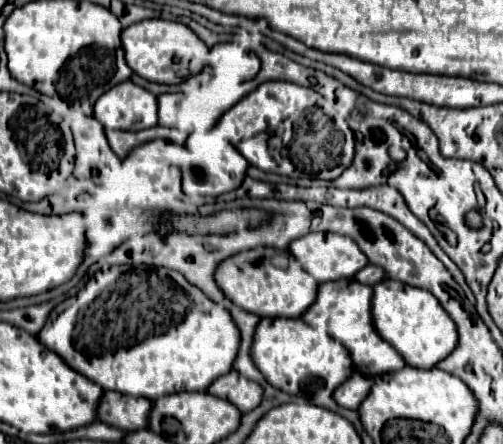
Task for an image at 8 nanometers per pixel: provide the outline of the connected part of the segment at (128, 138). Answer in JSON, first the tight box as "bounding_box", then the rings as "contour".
{"bounding_box":[108,125,188,157],"contour":[[[160,125],[144,129],[144,131],[136,131],[136,133],[130,133],[130,131],[108,131],[110,147],[112,147],[112,151],[118,157],[126,157],[134,147],[138,147],[142,143],[148,143],[152,139],[168,139],[168,141],[174,141],[174,143],[184,143],[186,137],[188,135],[178,131],[178,129],[168,129],[168,127],[160,127]]]}

